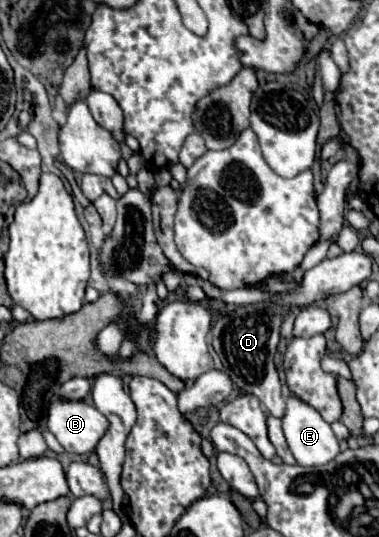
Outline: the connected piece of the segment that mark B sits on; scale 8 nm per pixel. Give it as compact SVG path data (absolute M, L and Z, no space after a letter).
M52 395L48 401L46 427L66 451L90 453L96 449L104 429L108 429L108 421L94 405Z

